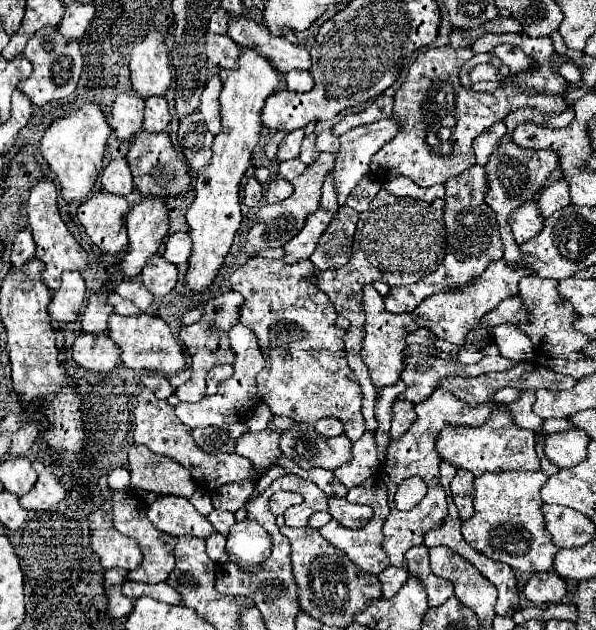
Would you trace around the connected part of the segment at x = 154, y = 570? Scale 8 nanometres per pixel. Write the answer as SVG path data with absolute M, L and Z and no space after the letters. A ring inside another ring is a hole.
M112 489L112 501L114 501L114 529L120 531L122 535L134 537L142 549L142 563L130 571L126 577L130 581L140 581L140 583L160 583L166 581L170 571L174 569L174 555L172 549L176 545L176 537L170 537L162 531L158 531L150 521L146 519L146 503L132 491L122 491L122 489Z

